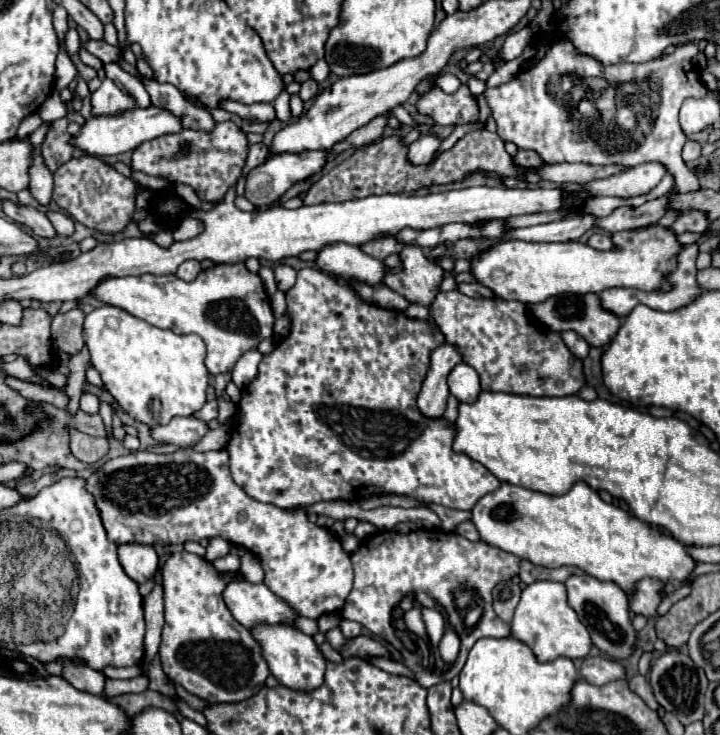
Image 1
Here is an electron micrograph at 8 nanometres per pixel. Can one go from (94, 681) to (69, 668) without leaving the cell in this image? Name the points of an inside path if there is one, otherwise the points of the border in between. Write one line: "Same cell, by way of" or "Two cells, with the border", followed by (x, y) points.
Same cell, by way of (82, 676)

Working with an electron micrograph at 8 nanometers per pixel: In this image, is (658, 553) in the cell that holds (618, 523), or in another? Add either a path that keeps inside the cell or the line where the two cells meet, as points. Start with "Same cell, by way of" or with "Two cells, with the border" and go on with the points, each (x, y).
Same cell, by way of (642, 532)

